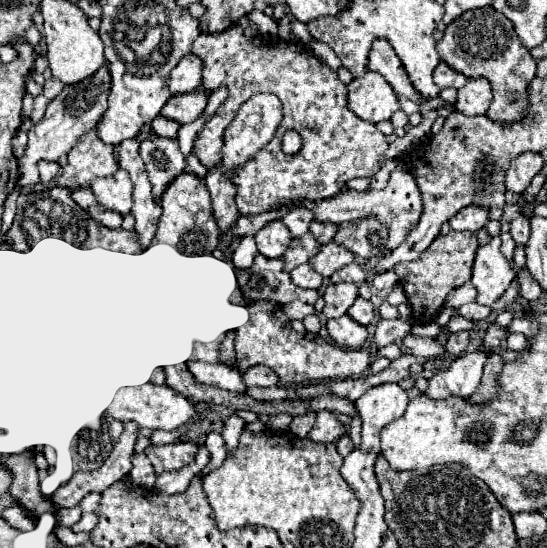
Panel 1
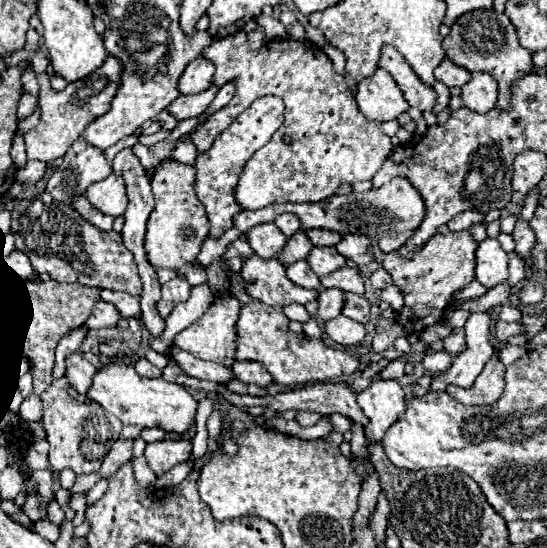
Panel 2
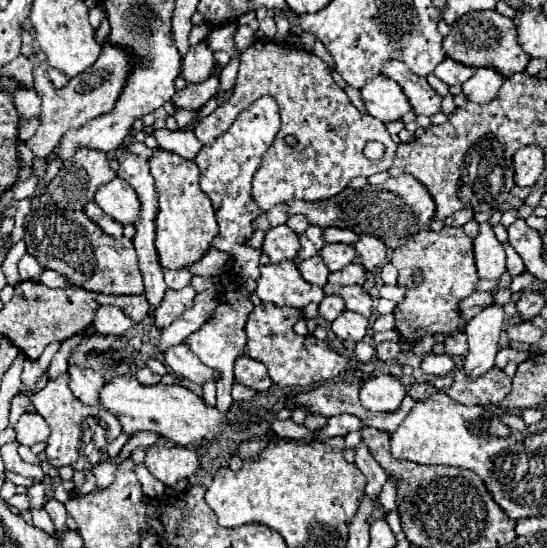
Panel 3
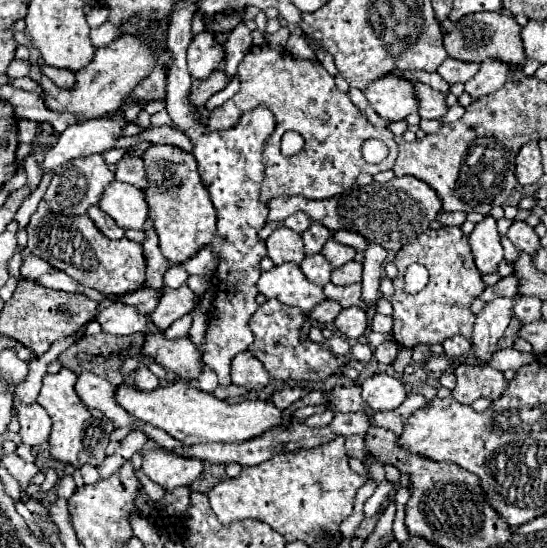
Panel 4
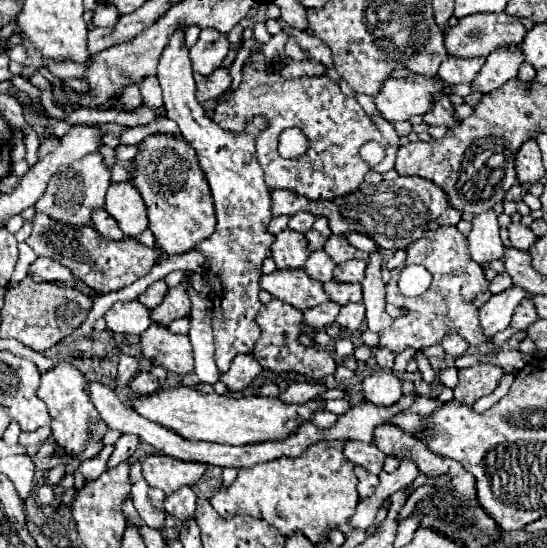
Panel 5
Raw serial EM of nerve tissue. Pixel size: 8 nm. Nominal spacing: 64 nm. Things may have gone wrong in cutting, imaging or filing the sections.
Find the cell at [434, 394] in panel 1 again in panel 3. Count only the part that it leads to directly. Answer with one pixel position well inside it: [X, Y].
[483, 332]

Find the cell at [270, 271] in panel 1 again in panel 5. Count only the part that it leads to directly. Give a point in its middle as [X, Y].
[295, 287]

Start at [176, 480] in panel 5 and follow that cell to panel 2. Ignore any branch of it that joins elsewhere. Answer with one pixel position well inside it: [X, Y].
[165, 455]

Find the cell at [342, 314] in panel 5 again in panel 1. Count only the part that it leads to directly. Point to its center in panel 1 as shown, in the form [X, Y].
[346, 333]

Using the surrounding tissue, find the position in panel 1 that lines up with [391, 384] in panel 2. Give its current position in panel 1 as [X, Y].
[393, 385]

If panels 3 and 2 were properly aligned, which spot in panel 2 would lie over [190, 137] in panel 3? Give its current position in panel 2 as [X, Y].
[187, 137]

